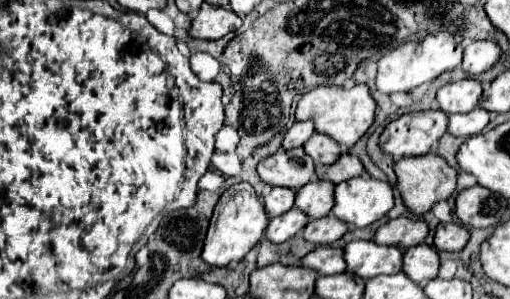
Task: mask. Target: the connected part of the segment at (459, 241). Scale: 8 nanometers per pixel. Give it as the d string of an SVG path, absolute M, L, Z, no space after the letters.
M457 223L437 225L435 231L435 247L439 251L461 251L469 241L469 229Z

